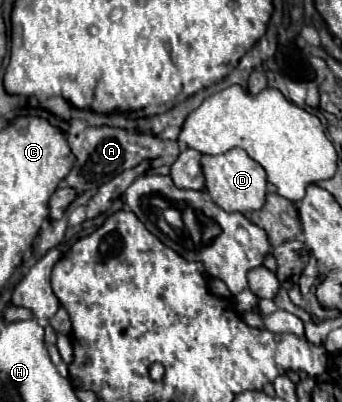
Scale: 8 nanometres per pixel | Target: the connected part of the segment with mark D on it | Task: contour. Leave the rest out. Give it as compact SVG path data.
M229 150L227 154L219 154L219 156L203 156L201 166L209 196L225 212L249 214L263 208L263 202L267 198L267 174L263 174L263 166L247 158L243 150Z

